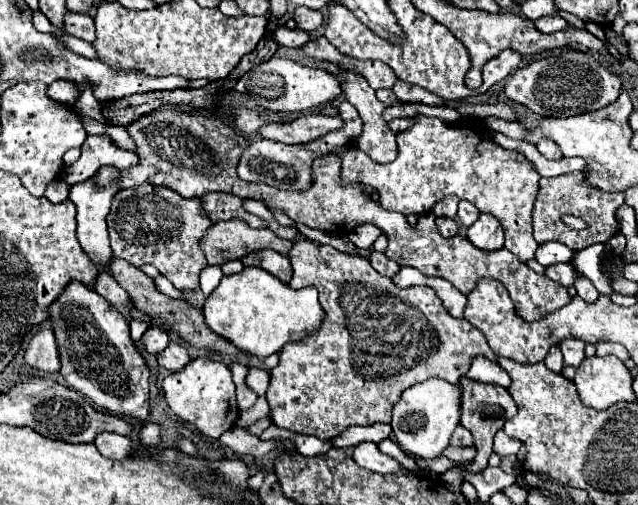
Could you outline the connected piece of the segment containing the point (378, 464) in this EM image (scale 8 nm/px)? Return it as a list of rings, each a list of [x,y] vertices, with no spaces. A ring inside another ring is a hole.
[[[360,442],[358,446],[354,446],[352,458],[360,468],[366,468],[370,472],[378,472],[378,474],[406,472],[396,460],[382,454],[374,442]]]

